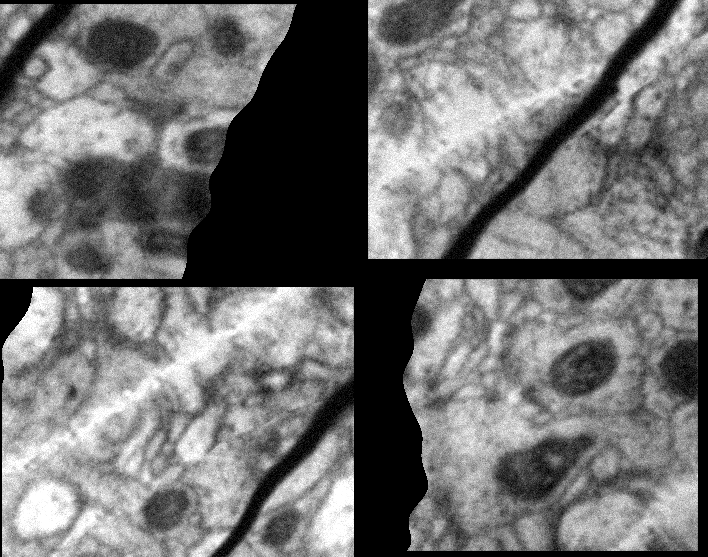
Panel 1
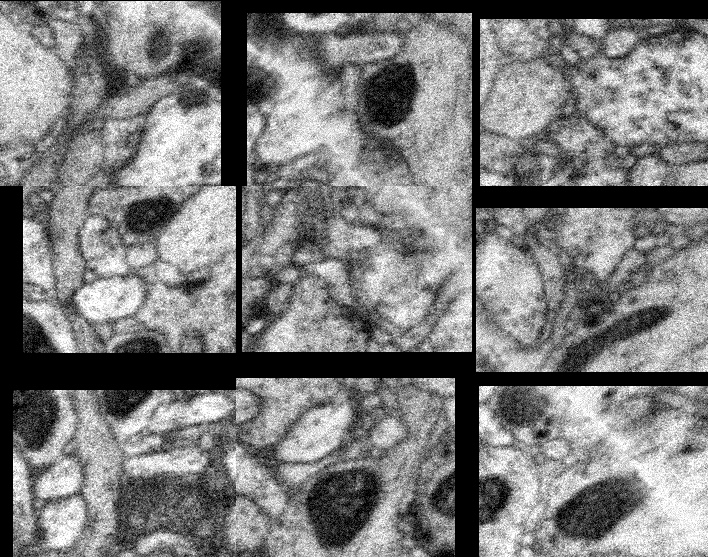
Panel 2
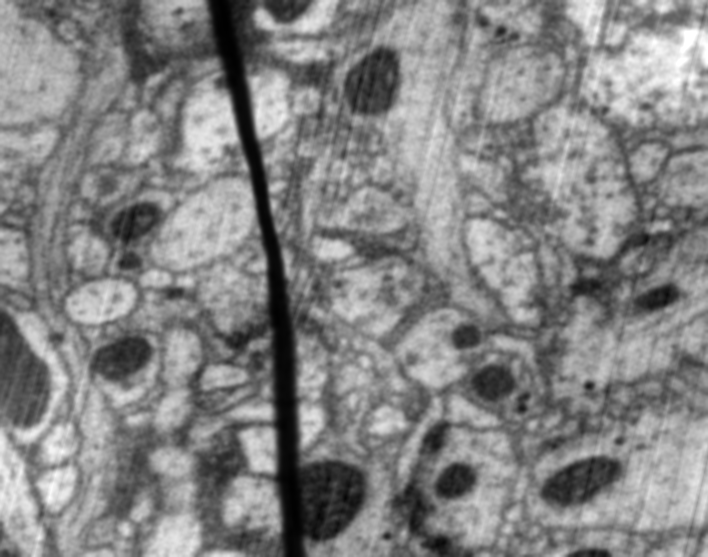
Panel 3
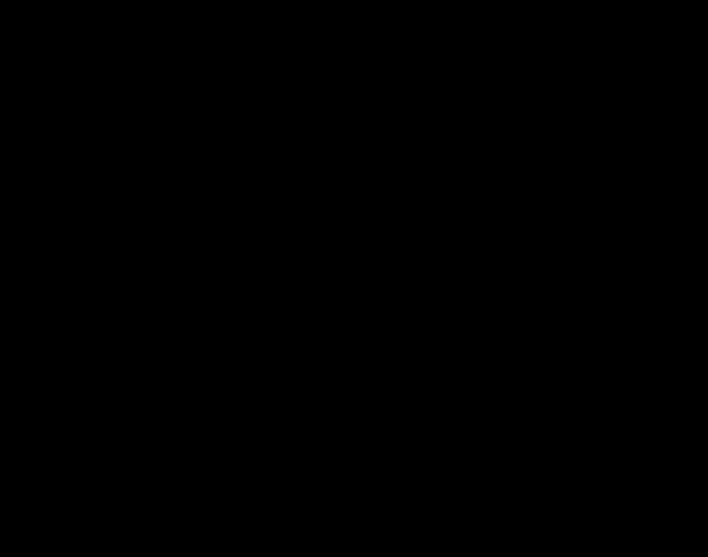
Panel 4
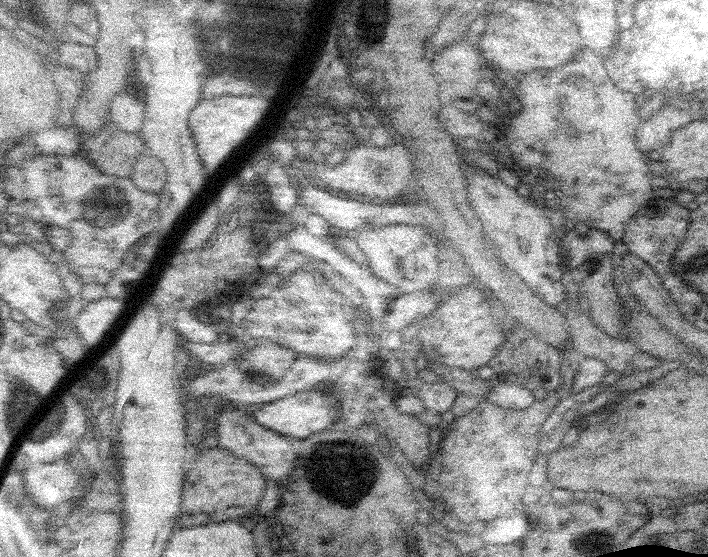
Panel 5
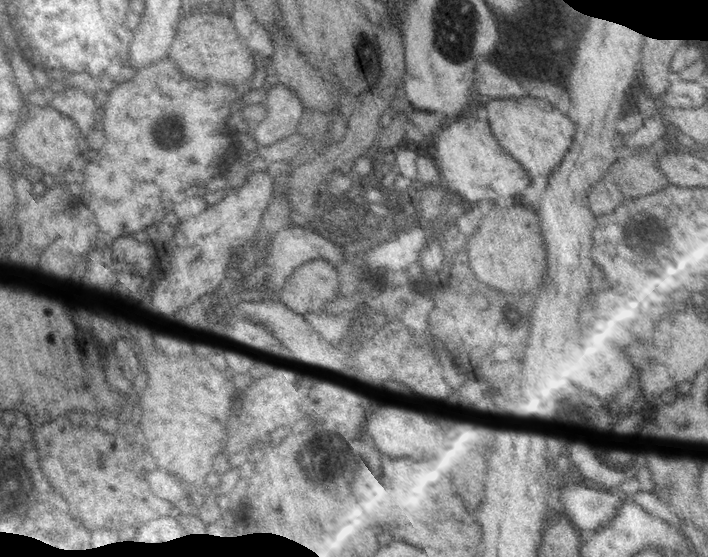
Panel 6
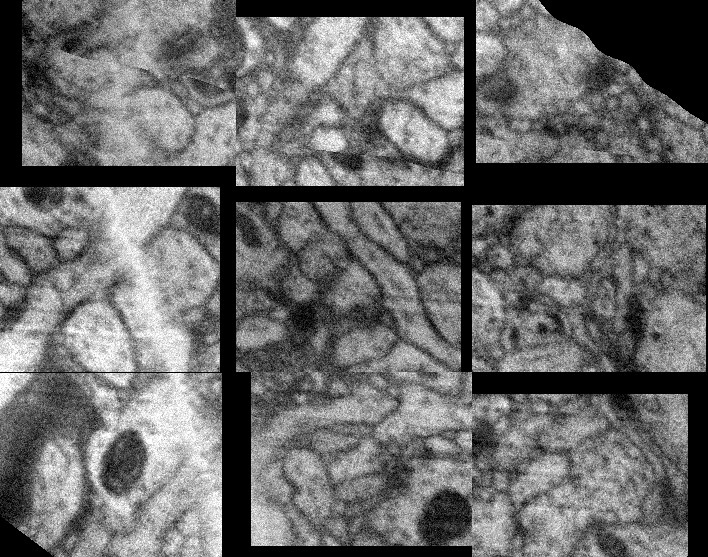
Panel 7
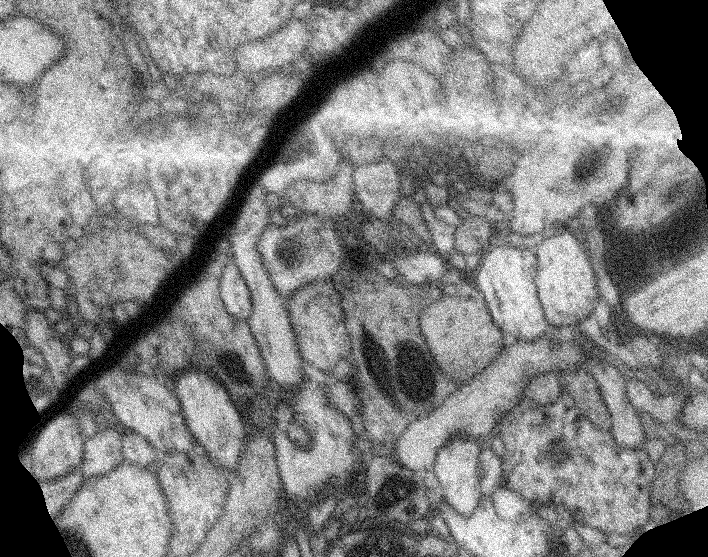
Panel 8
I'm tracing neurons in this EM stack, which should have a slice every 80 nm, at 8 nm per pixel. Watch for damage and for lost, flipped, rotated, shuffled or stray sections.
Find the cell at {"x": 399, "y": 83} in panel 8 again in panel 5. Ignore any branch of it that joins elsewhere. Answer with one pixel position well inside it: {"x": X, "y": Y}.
{"x": 455, "y": 69}

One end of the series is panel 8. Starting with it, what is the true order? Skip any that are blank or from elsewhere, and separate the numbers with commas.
8, 7, 6, 5, 3, 2, 1

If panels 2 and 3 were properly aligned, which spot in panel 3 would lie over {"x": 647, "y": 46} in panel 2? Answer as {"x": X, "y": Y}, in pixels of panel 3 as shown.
{"x": 640, "y": 36}

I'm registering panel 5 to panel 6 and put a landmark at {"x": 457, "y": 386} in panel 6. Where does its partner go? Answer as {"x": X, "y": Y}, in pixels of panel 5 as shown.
{"x": 239, "y": 310}

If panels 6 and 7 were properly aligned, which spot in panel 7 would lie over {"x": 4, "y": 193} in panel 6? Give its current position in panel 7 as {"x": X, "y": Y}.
{"x": 577, "y": 546}

